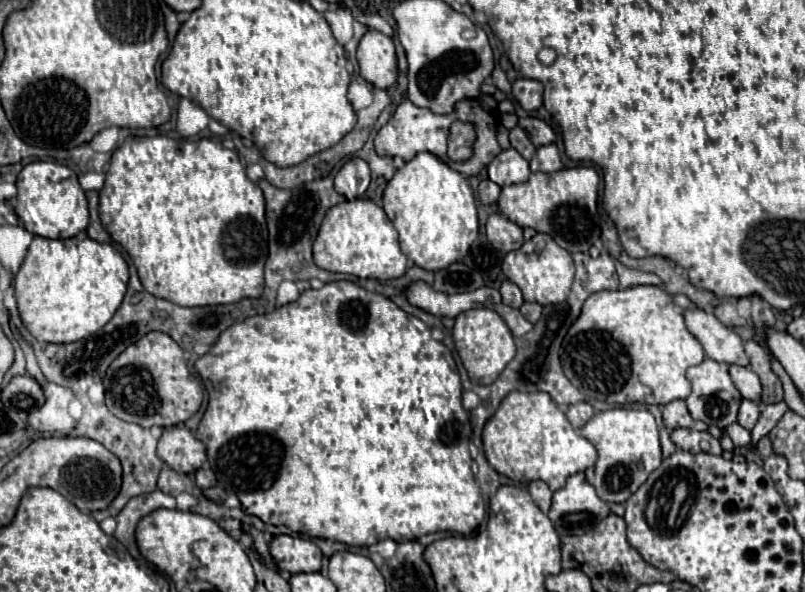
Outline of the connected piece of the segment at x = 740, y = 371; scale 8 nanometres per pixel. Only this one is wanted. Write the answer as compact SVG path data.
M729 365L729 375L731 375L735 387L739 389L739 393L745 399L751 399L751 401L759 403L759 399L761 399L761 381L749 367Z

